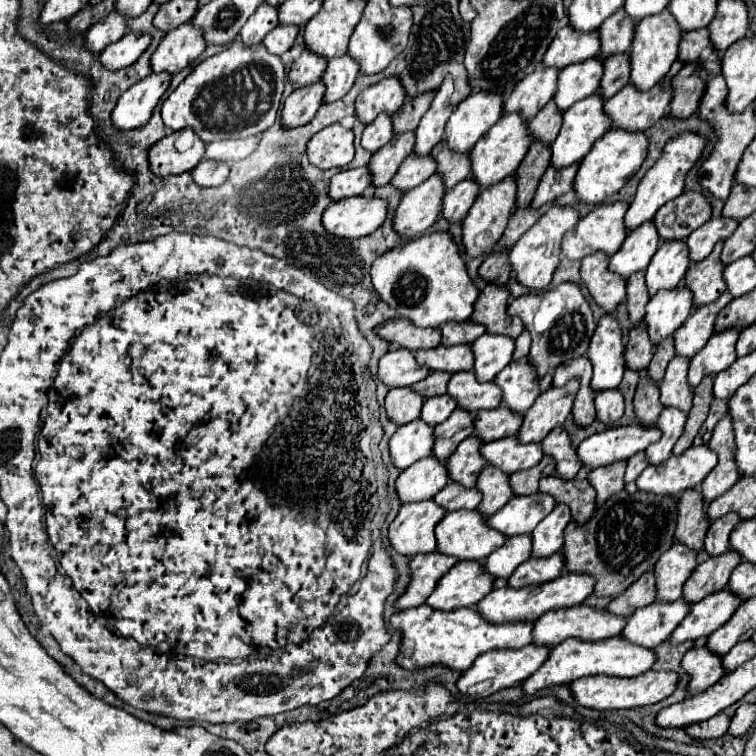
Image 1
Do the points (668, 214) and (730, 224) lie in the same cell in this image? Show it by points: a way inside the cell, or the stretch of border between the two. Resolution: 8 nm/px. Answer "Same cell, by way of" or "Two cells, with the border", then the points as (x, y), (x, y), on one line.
Two cells, with the border (686, 240), (695, 229), (698, 229), (712, 218)

